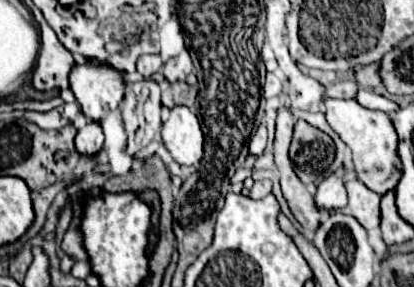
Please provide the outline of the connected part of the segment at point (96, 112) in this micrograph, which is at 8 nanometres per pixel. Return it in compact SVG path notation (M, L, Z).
M87 60L85 64L75 64L69 74L71 90L87 118L101 122L115 110L125 94L125 74L99 60Z

